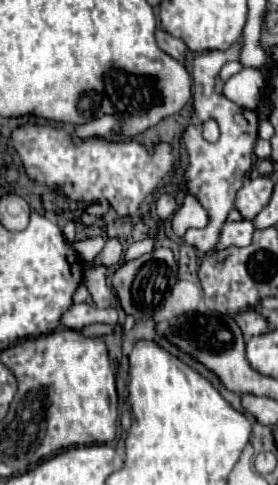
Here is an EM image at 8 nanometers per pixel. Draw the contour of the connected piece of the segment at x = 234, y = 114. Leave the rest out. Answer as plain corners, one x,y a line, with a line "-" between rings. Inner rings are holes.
235,43
225,51
199,53
193,61
193,91
195,91
193,99
195,99
195,103
193,103
193,115
191,115
189,127
183,133
183,141
185,141
187,153
189,153
189,167
185,171
185,189
191,195
197,195
197,201
207,209
209,223
203,229
189,229
185,233
185,241
203,253
217,249
221,227
223,227
229,211
235,205
235,193
243,185
239,175
249,173
253,145
257,141
257,125
259,125
257,113
235,105
233,101
225,99
223,95
217,95
213,89
213,83
215,83
213,79
219,75
221,67
229,61
237,61
239,51
241,51
241,43
-
207,119
215,119
219,123
221,137
217,143
209,143
201,135
201,125

